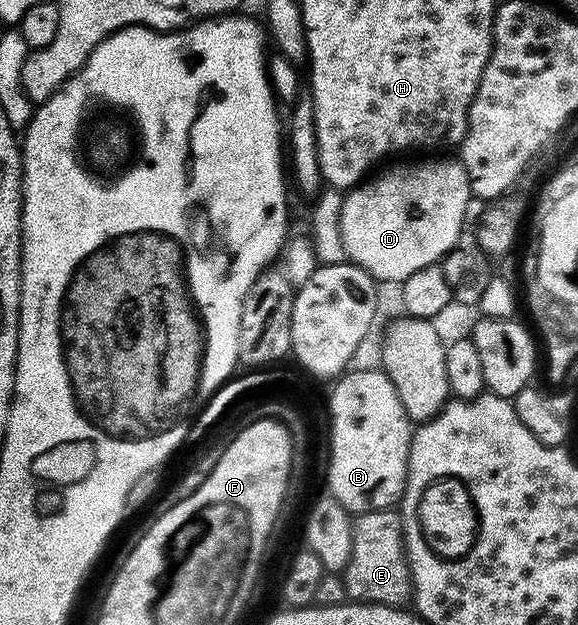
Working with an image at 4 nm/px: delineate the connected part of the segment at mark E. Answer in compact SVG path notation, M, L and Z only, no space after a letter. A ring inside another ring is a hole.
M394 508L374 509L354 518L353 551L341 576L352 602L403 607L412 600L411 572L403 546L403 518Z

